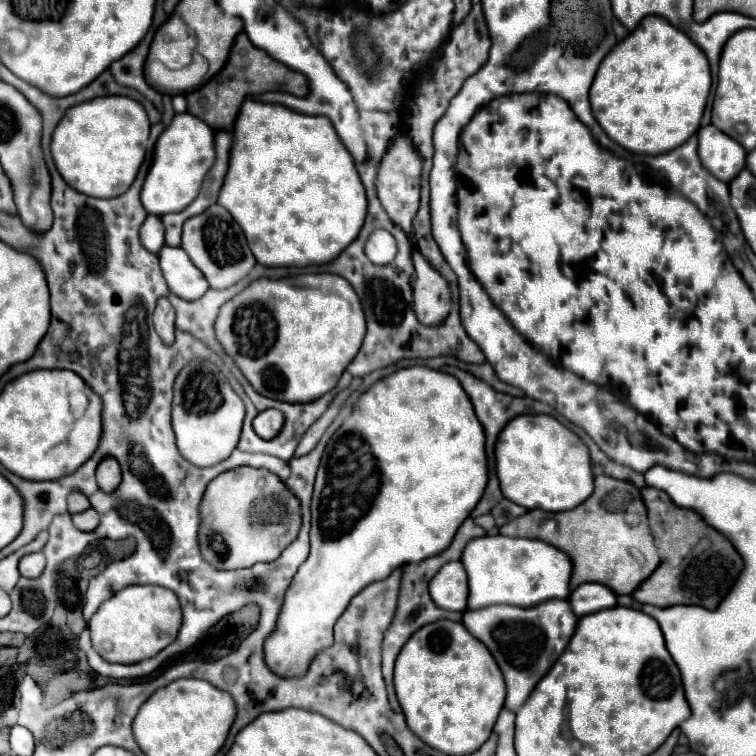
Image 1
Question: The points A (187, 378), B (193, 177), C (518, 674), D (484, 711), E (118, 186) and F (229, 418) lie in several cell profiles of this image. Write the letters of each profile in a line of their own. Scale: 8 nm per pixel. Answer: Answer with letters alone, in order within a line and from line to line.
A F
B
C
D
E

